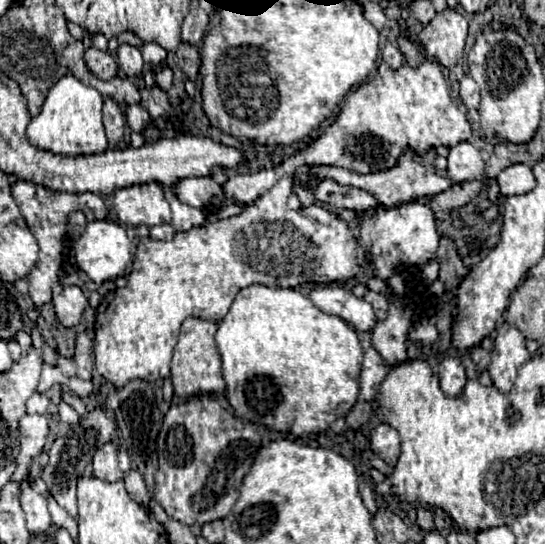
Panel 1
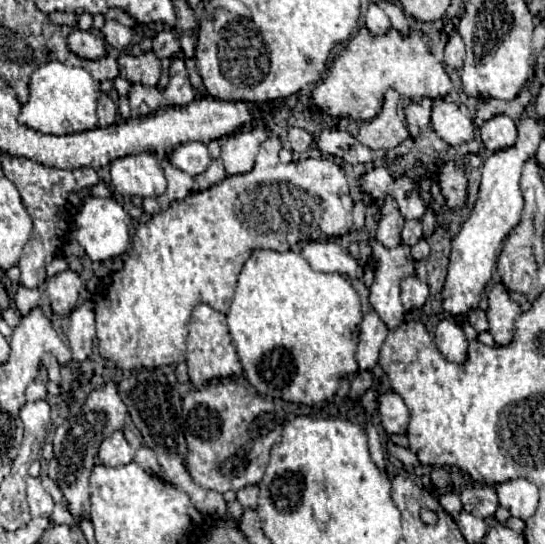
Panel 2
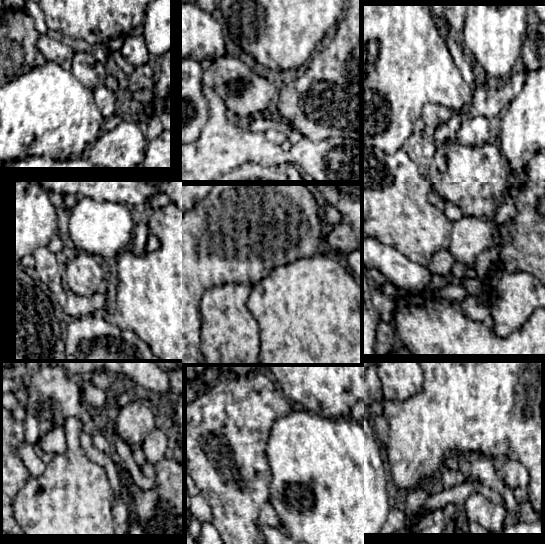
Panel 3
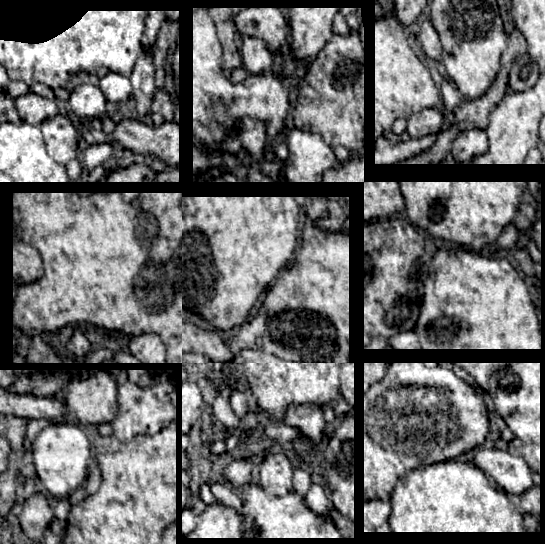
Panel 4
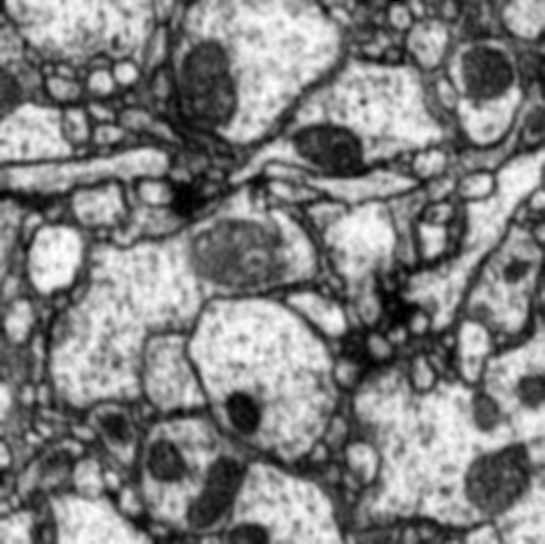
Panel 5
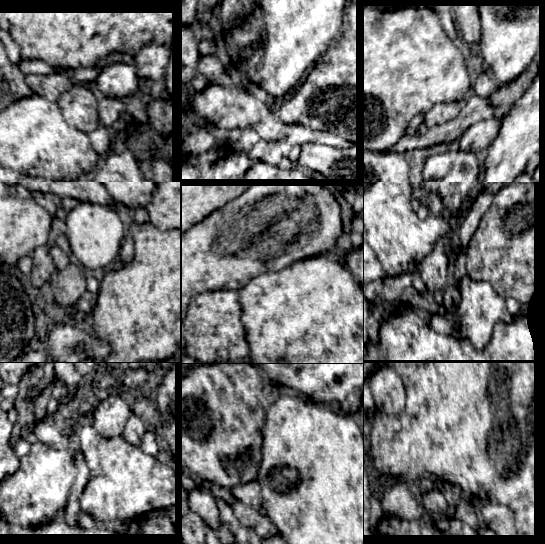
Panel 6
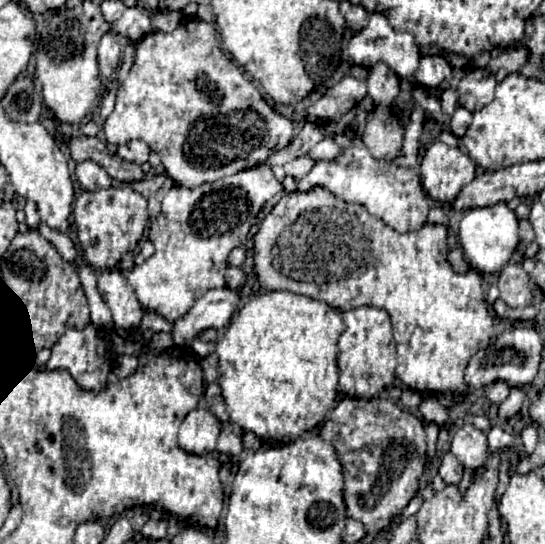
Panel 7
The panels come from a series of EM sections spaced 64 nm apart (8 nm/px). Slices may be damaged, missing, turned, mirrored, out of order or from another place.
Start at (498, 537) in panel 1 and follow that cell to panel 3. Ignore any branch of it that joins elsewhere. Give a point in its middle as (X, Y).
(513, 472)

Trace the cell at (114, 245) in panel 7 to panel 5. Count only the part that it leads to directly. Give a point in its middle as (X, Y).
(443, 212)

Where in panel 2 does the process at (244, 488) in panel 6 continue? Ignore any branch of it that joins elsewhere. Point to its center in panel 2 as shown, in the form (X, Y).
(248, 497)

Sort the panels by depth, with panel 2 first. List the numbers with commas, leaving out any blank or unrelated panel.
2, 1, 5, 4, 6, 7, 3

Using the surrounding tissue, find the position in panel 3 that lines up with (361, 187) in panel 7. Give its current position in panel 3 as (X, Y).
(212, 164)

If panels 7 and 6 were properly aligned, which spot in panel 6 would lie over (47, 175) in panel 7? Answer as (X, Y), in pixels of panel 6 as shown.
(521, 132)

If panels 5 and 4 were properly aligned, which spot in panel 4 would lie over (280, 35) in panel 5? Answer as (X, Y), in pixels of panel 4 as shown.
(253, 223)

